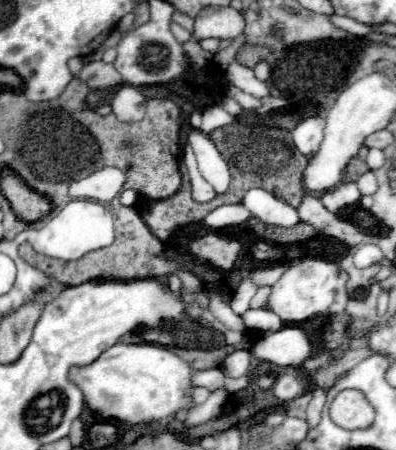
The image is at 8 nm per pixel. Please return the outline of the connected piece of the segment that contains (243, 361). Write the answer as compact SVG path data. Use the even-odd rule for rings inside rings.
M249 350L231 352L223 362L223 372L233 376L233 378L243 376L243 366L247 366L247 354L249 354Z

